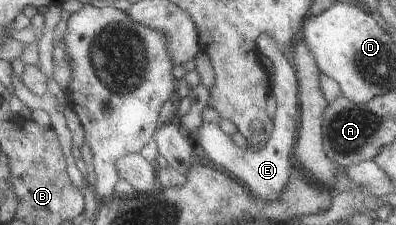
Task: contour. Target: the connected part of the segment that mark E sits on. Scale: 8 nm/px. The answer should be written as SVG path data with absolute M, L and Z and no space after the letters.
M261 33L255 41L256 50L263 57L272 61L273 86L270 92L276 98L277 109L273 116L274 128L267 142L259 148L240 148L236 146L217 123L202 123L202 125L191 134L193 145L199 155L207 156L209 160L217 163L217 166L225 168L229 174L245 184L255 197L266 201L276 201L285 190L290 175L296 163L294 160L294 148L296 132L298 129L298 80L294 66L289 56L285 56L278 42L269 34Z

